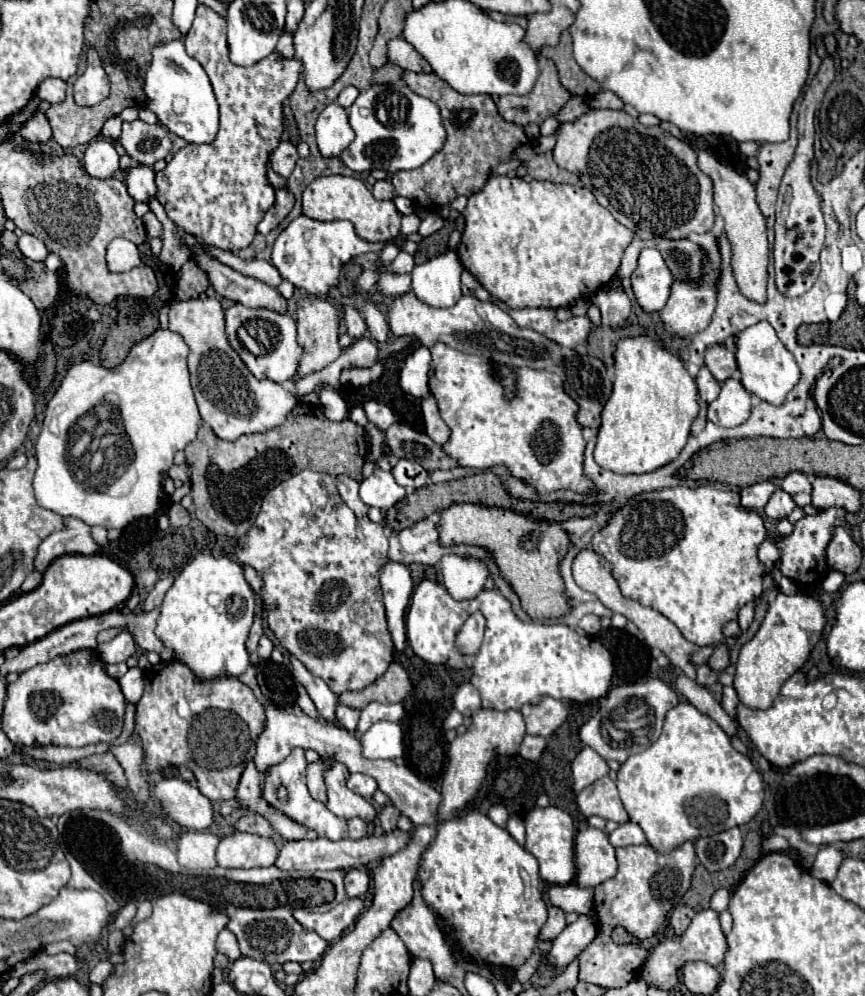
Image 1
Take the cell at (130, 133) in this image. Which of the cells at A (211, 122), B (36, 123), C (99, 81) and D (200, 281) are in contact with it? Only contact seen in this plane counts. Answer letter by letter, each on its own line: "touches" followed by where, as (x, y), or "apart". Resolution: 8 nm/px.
A: touches (167, 129)
B: apart
C: apart
D: apart

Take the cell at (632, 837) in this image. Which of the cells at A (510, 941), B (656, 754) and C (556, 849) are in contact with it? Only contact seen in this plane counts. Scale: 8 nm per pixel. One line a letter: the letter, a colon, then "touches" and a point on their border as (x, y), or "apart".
A: apart
B: touches (641, 829)
C: apart

